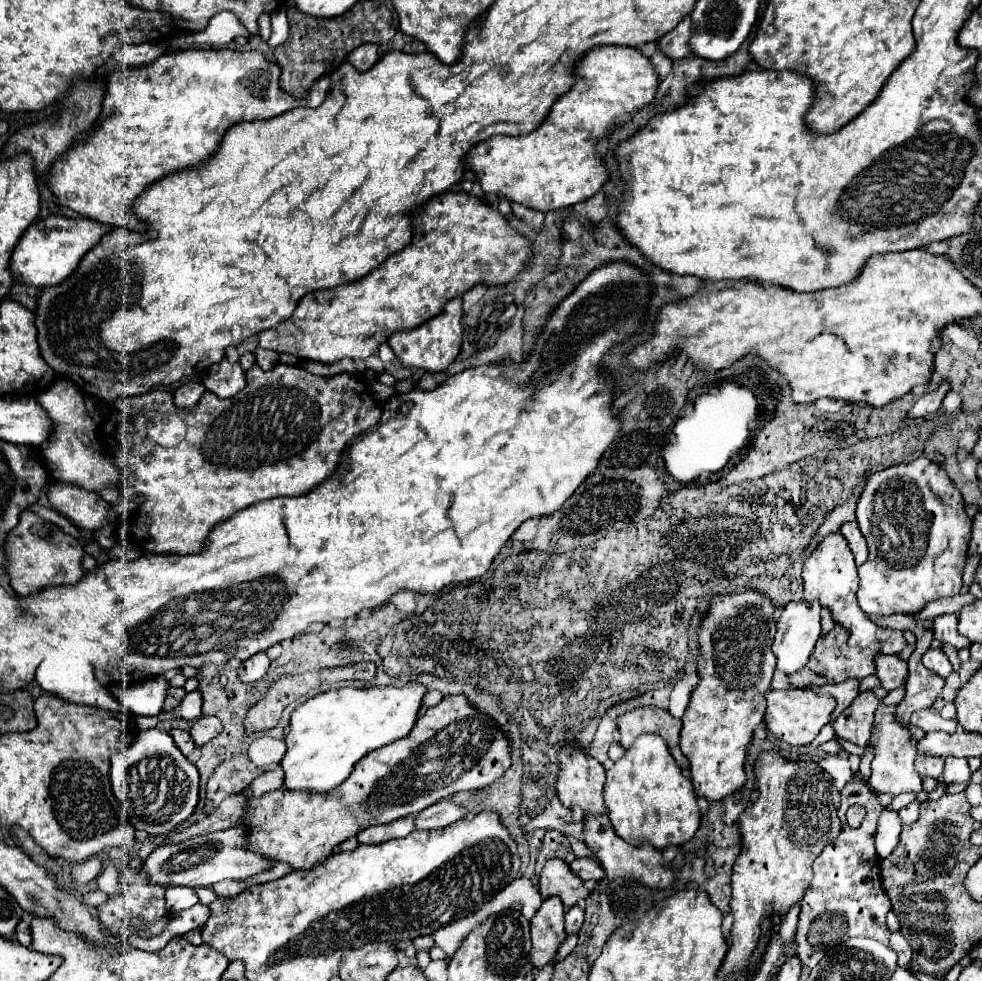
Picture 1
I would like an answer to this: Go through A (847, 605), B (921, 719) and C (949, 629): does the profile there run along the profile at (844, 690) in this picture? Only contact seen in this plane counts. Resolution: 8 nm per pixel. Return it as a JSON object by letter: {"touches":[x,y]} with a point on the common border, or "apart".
{"A":"apart","B":"apart","C":"apart"}

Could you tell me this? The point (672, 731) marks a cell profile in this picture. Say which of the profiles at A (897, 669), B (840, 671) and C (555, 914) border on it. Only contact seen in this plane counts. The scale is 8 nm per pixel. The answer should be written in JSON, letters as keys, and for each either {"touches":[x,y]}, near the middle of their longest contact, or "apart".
{"A":"apart","B":"apart","C":"apart"}

